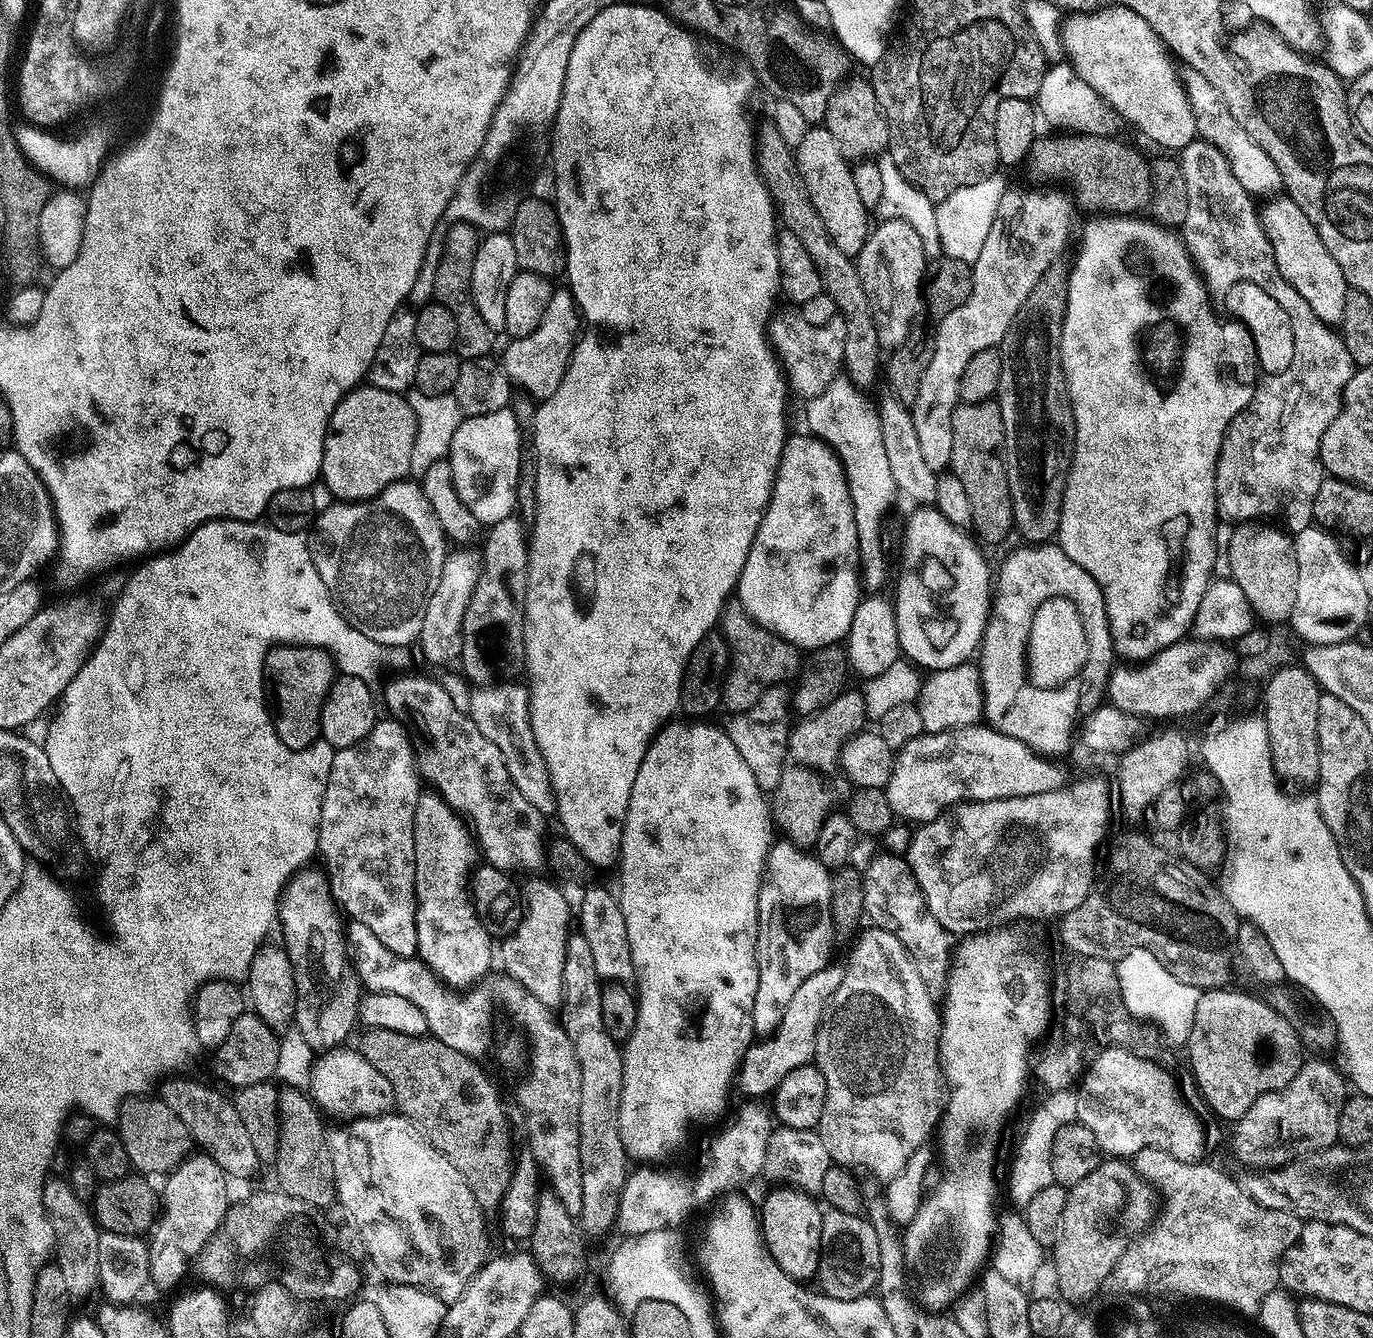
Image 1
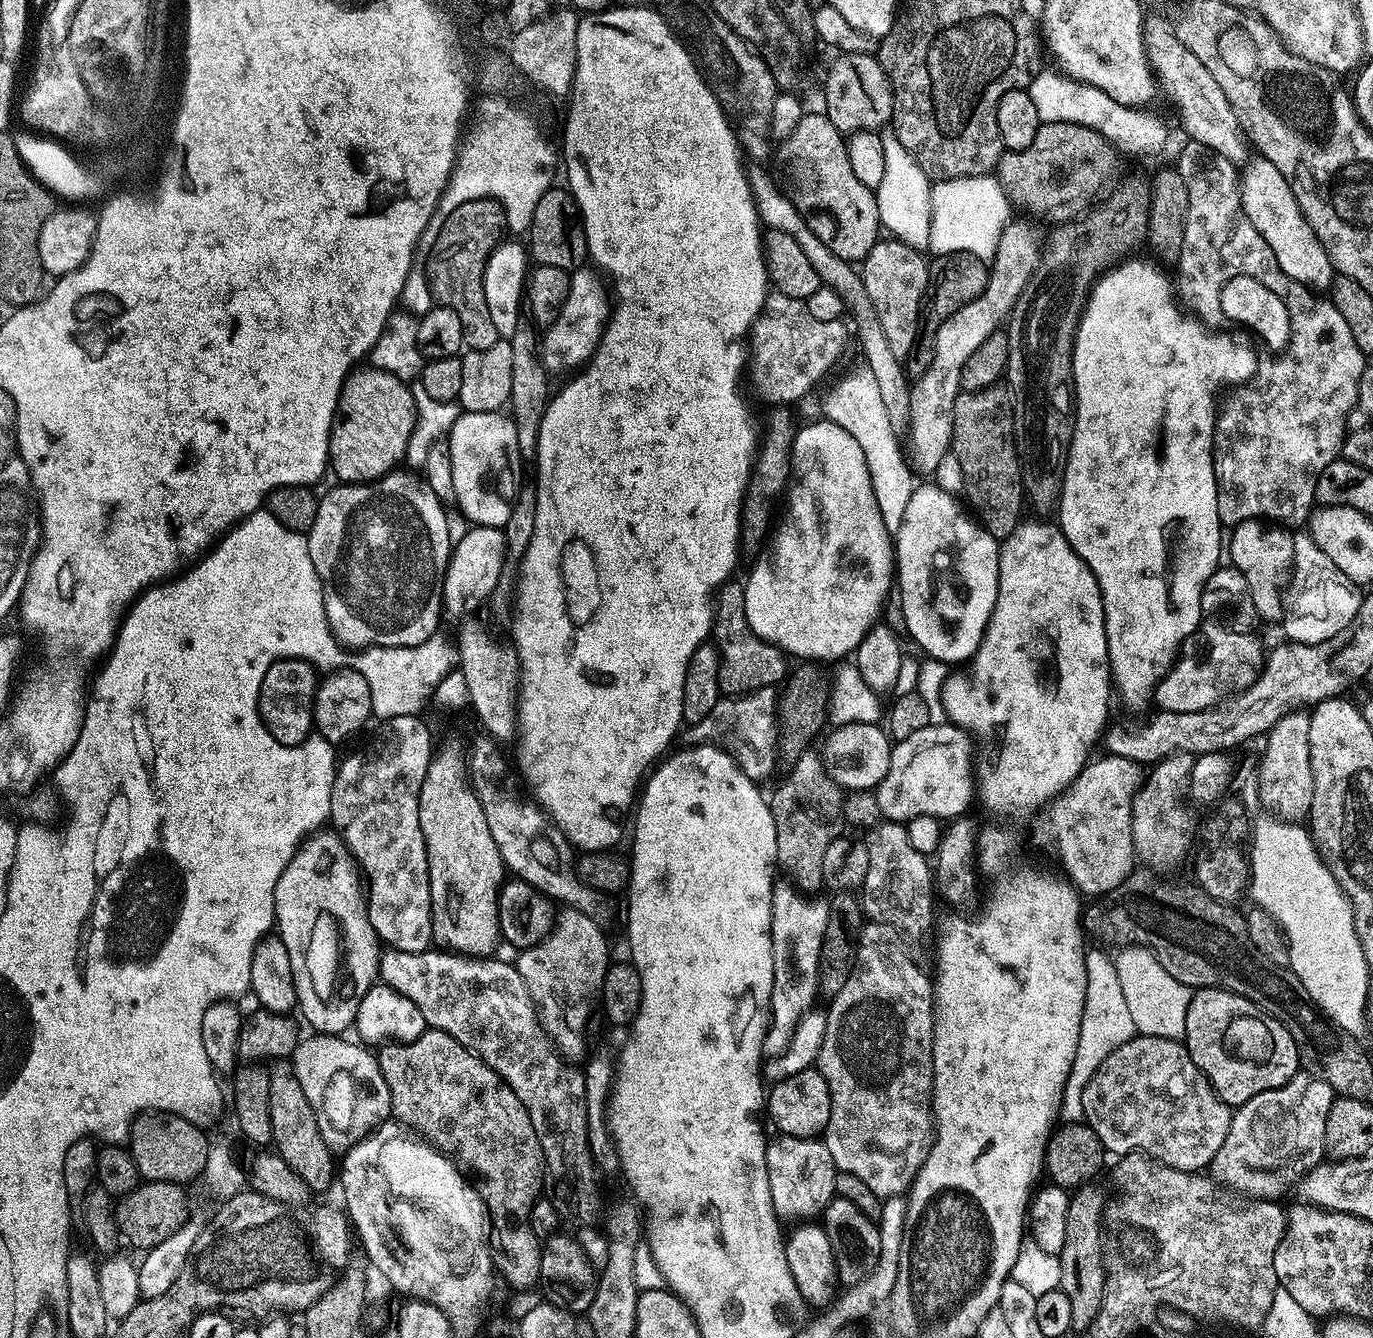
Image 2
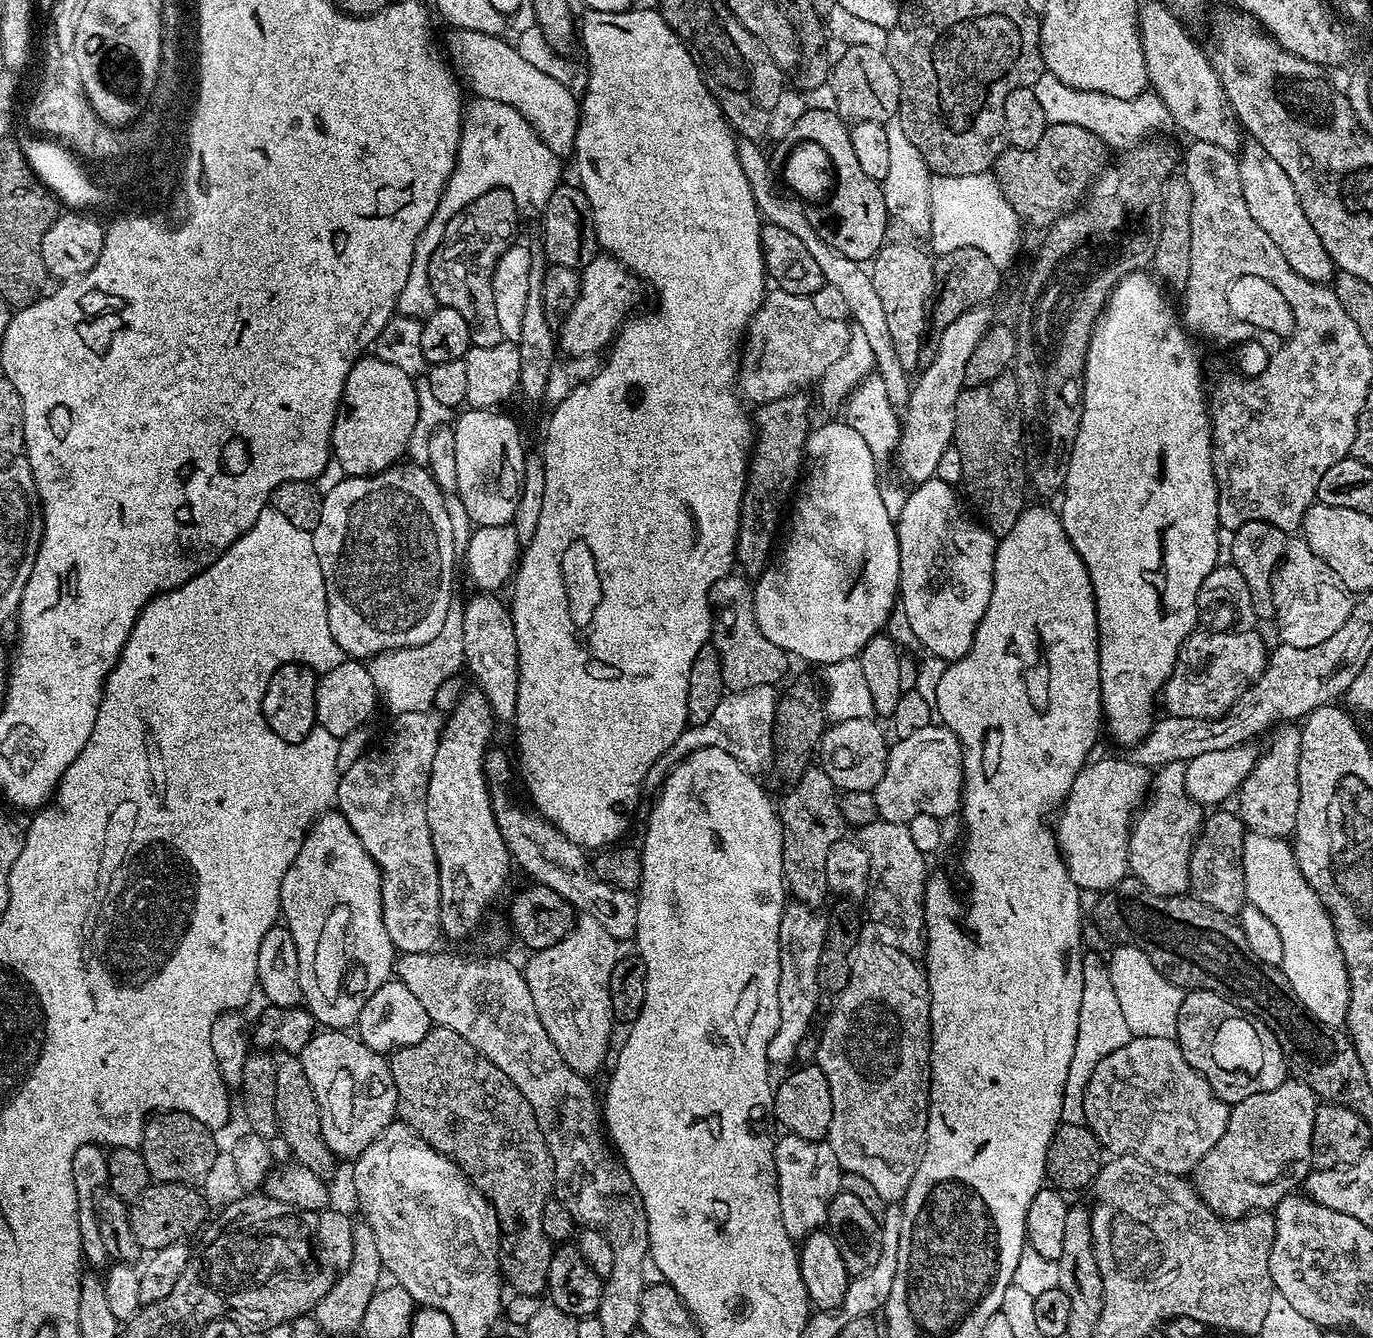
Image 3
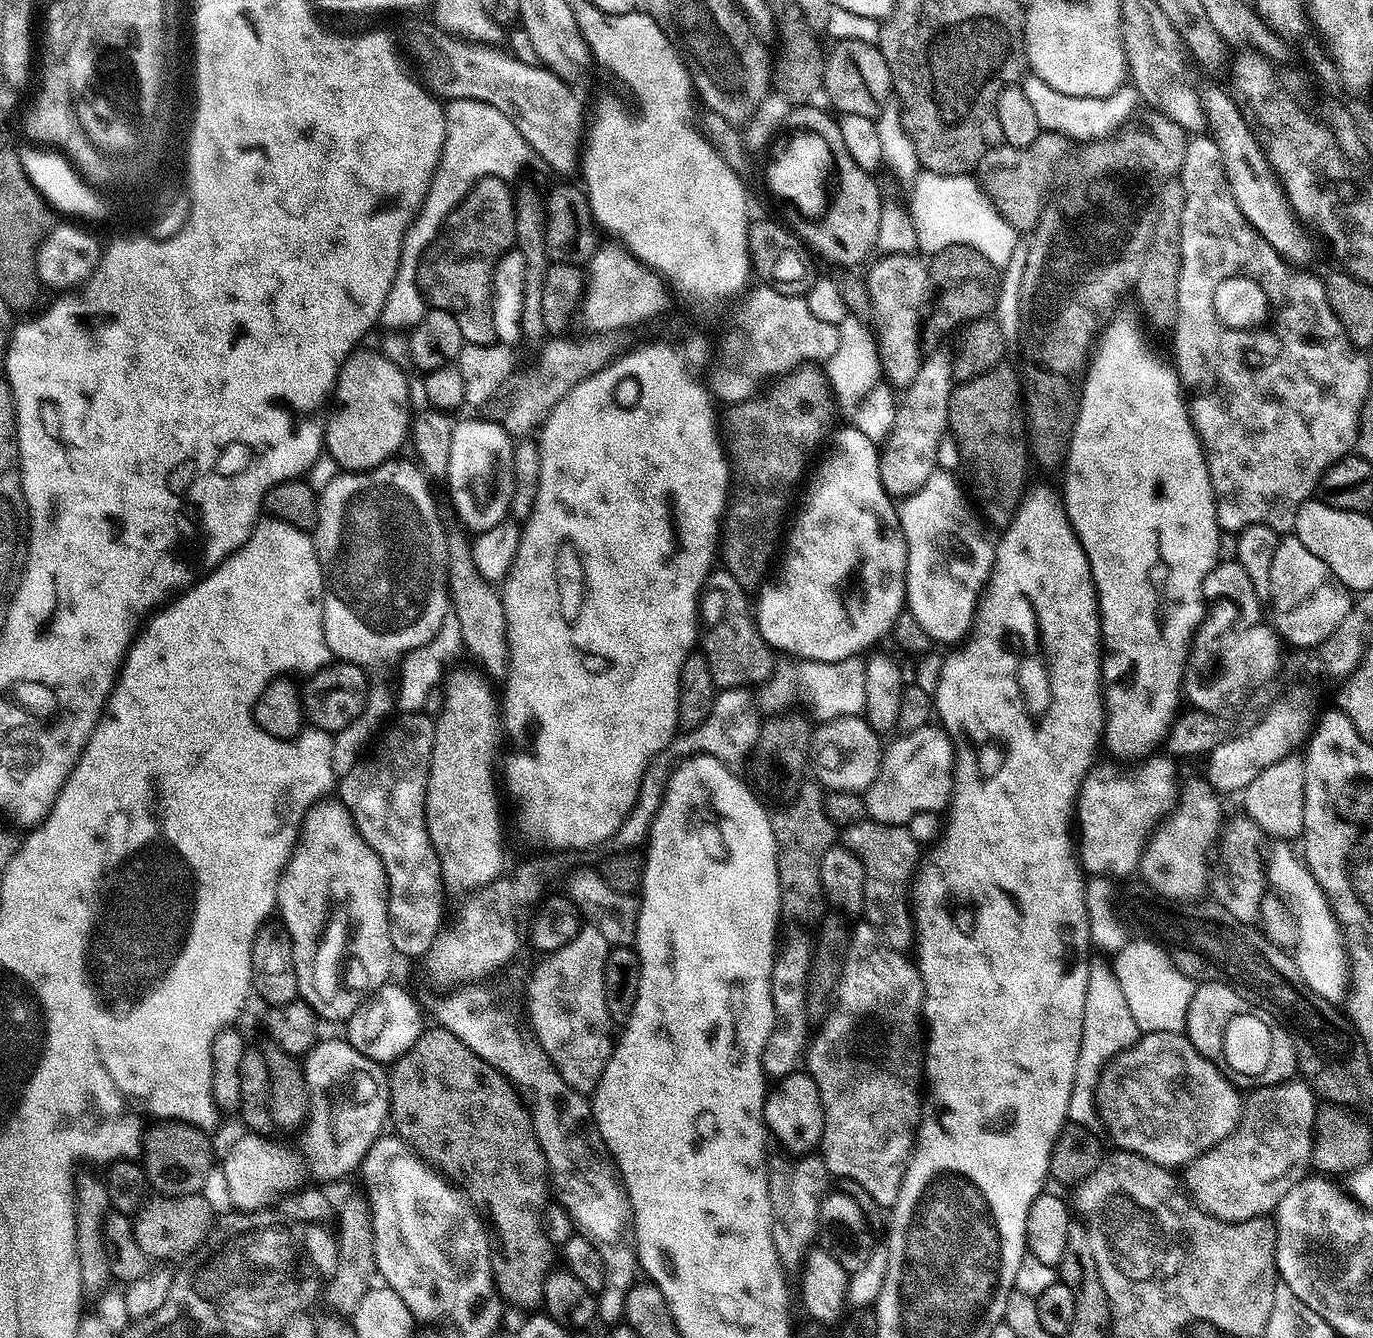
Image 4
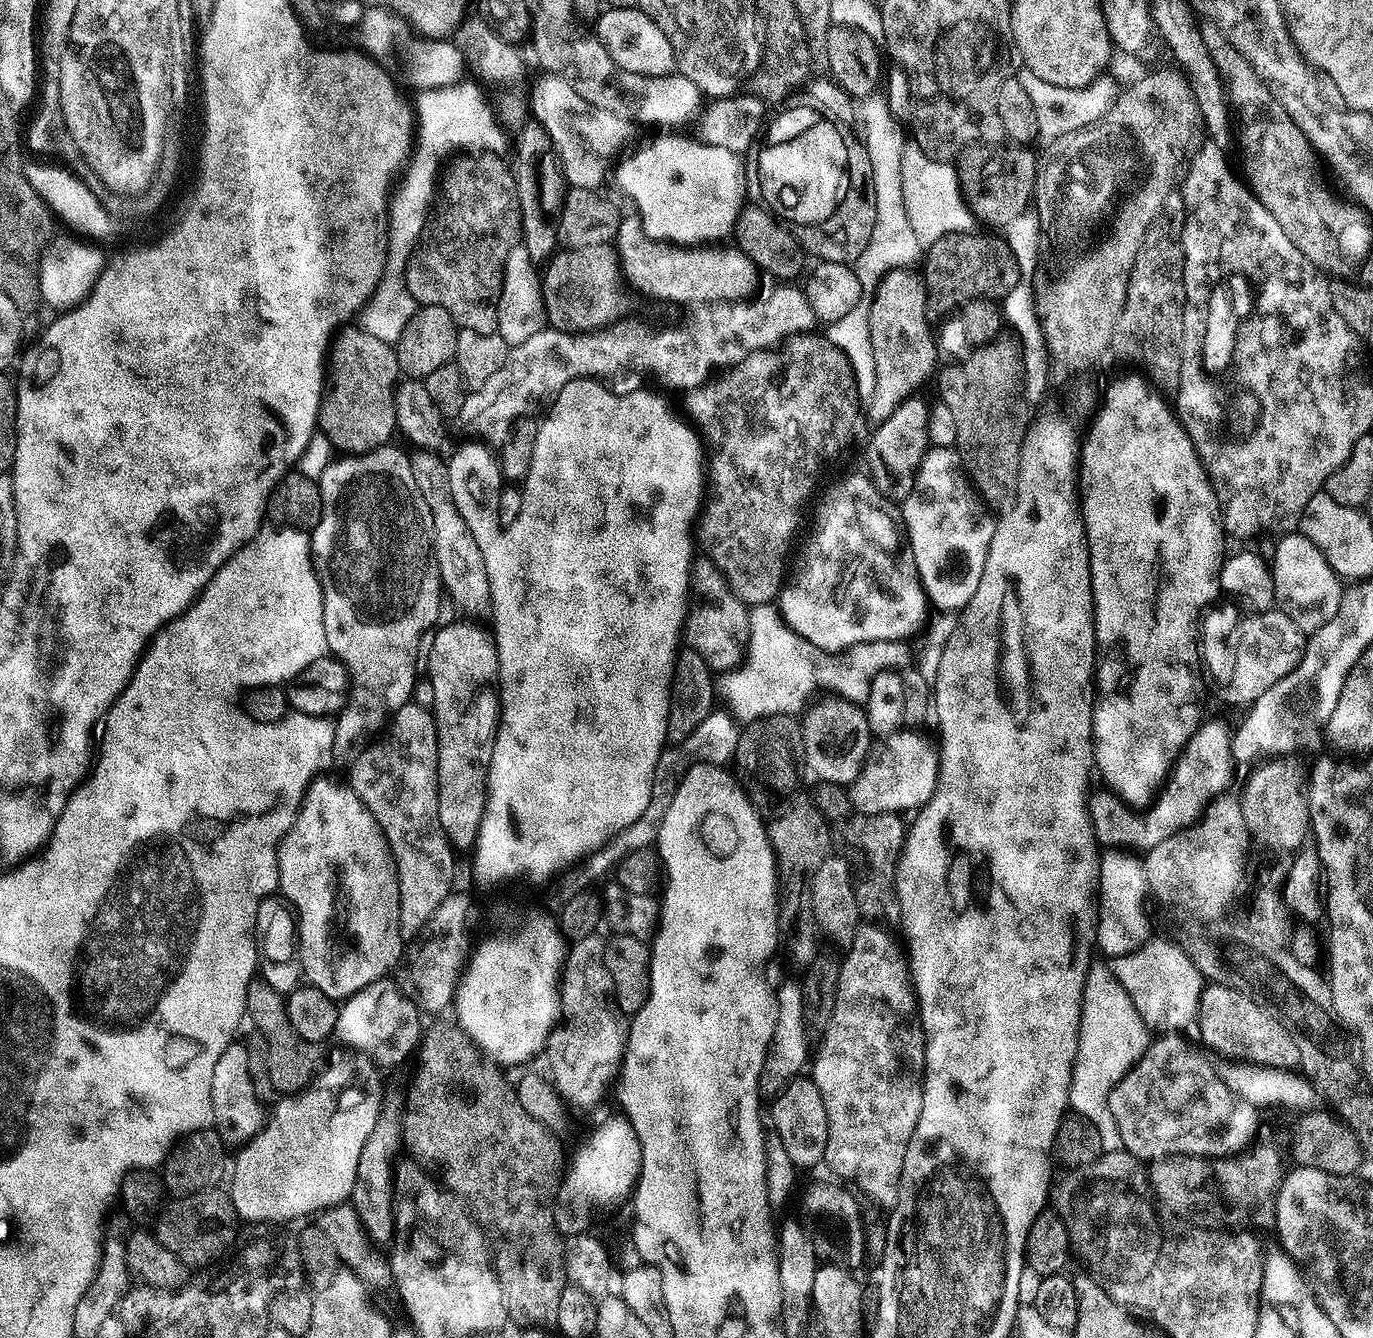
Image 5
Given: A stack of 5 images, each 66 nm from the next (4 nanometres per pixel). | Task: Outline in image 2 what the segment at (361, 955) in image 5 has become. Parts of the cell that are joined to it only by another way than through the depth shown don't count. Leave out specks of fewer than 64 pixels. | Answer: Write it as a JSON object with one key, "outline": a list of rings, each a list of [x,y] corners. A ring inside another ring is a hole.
{"outline":[[[320,830],[308,837],[301,844],[300,849],[290,858],[290,862],[284,871],[284,879],[274,890],[274,906],[276,918],[274,921],[277,929],[286,924],[290,918],[306,918],[310,924],[314,924],[312,940],[308,958],[314,956],[312,964],[308,962],[310,970],[293,970],[295,976],[305,979],[309,988],[318,990],[320,996],[330,996],[332,978],[334,978],[334,964],[336,964],[336,940],[334,930],[340,926],[356,926],[358,928],[358,944],[364,946],[364,961],[368,969],[364,971],[364,978],[360,976],[360,982],[356,982],[356,994],[352,994],[352,1004],[360,1004],[364,995],[377,983],[378,972],[378,937],[376,931],[368,921],[368,910],[365,895],[362,893],[362,876],[354,865],[351,853],[344,847],[339,835],[332,830]],[[361,880],[361,888],[360,888]],[[330,958],[330,964],[328,964]],[[318,962],[322,964],[318,964]],[[324,968],[330,968],[330,974],[322,974]],[[304,972],[320,972],[320,974],[303,974]]]}

